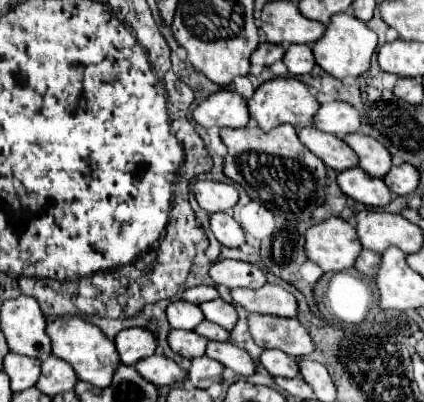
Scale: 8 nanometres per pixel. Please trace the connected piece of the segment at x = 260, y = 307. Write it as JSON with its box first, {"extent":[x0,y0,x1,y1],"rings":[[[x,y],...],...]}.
{"extent":[232,285,296,317],"rings":[[[262,285],[260,289],[232,289],[232,299],[248,313],[268,313],[276,317],[296,317],[296,299],[280,285]]]}

